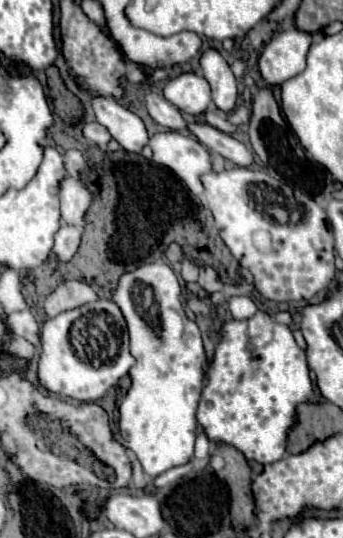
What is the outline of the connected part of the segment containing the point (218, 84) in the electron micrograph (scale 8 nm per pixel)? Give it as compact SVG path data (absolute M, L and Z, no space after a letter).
M206 49L200 57L200 67L206 77L206 81L212 87L212 101L218 109L224 113L232 111L236 105L238 89L236 89L236 79L232 75L232 69L228 61L222 57L220 51L216 49Z

